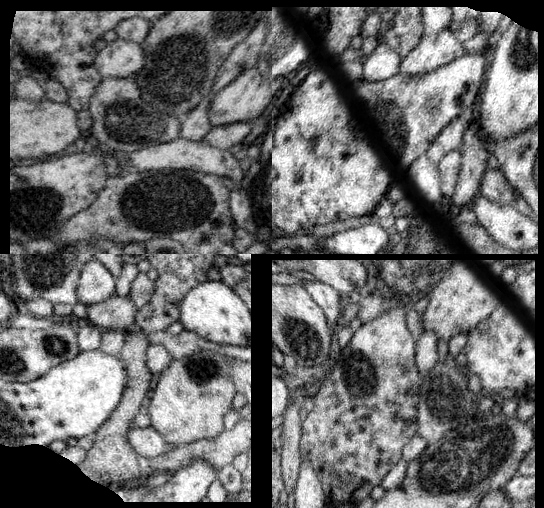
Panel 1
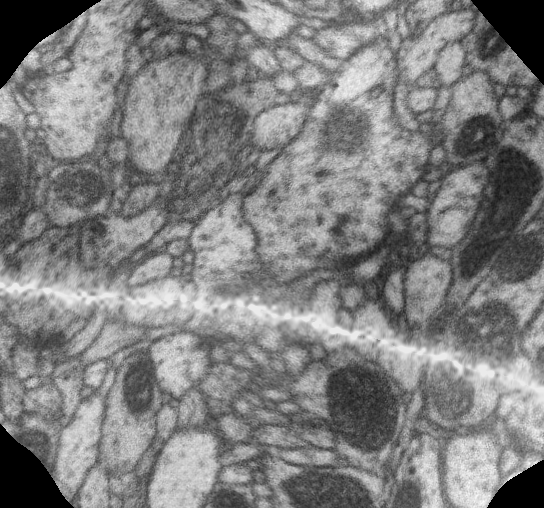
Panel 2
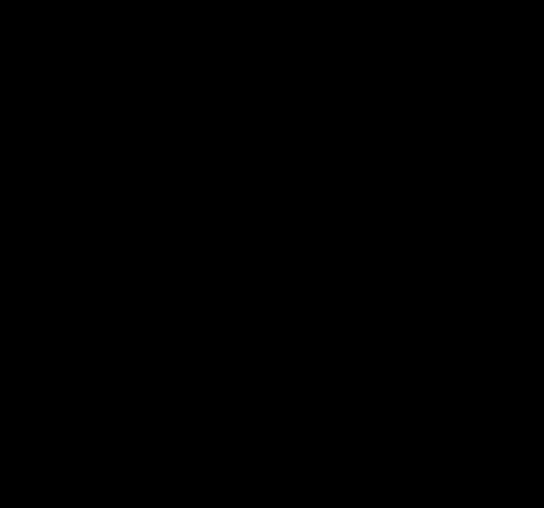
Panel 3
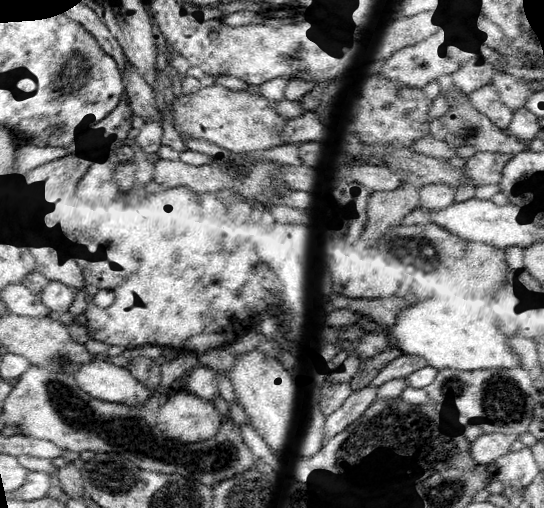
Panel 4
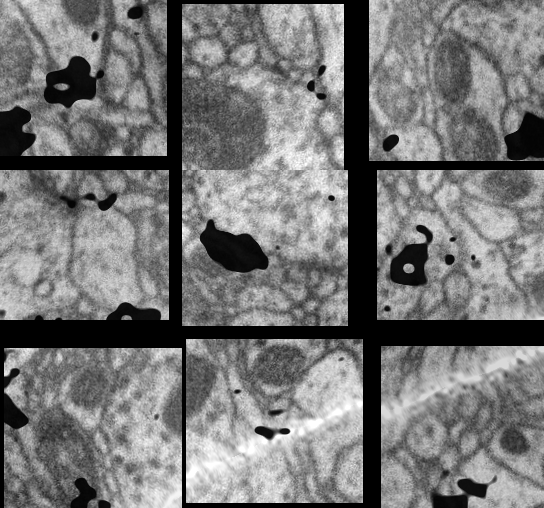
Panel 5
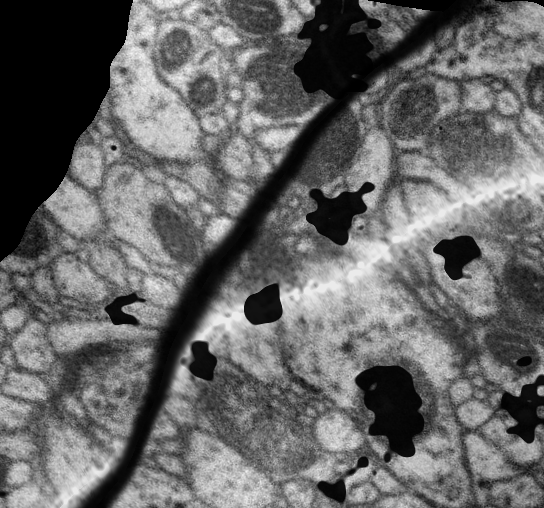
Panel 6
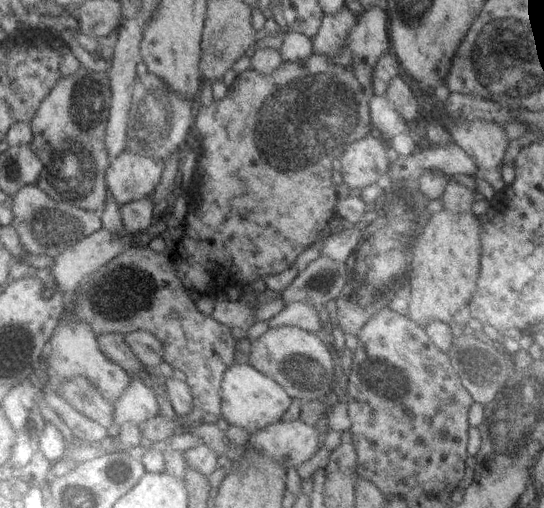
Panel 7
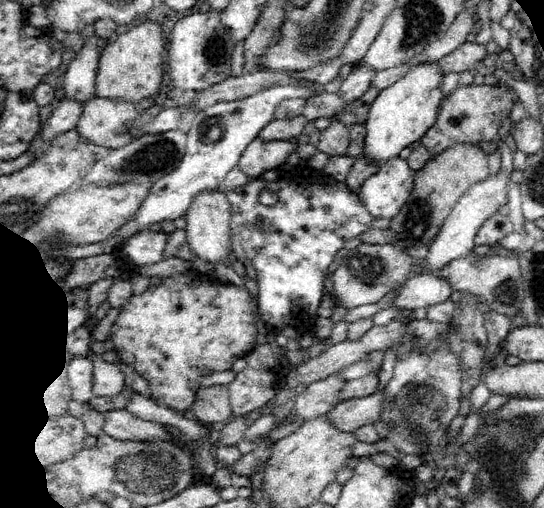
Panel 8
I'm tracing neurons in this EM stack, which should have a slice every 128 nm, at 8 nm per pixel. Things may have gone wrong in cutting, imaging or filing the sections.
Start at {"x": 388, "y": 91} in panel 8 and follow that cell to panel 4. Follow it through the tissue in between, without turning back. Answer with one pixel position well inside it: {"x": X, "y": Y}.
{"x": 453, "y": 338}

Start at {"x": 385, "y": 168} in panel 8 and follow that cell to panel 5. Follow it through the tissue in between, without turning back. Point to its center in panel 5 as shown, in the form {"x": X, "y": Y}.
{"x": 331, "y": 388}

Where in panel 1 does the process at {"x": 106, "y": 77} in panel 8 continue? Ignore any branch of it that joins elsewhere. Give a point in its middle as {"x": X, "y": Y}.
{"x": 25, "y": 129}

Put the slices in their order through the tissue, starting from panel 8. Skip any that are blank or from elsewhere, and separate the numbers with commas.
8, 4, 2, 6, 1, 7, 5

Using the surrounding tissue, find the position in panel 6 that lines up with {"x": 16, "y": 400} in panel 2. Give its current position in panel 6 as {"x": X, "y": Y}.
{"x": 56, "y": 295}

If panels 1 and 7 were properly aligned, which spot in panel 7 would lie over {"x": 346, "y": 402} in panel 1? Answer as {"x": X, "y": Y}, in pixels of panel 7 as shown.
{"x": 386, "y": 400}

